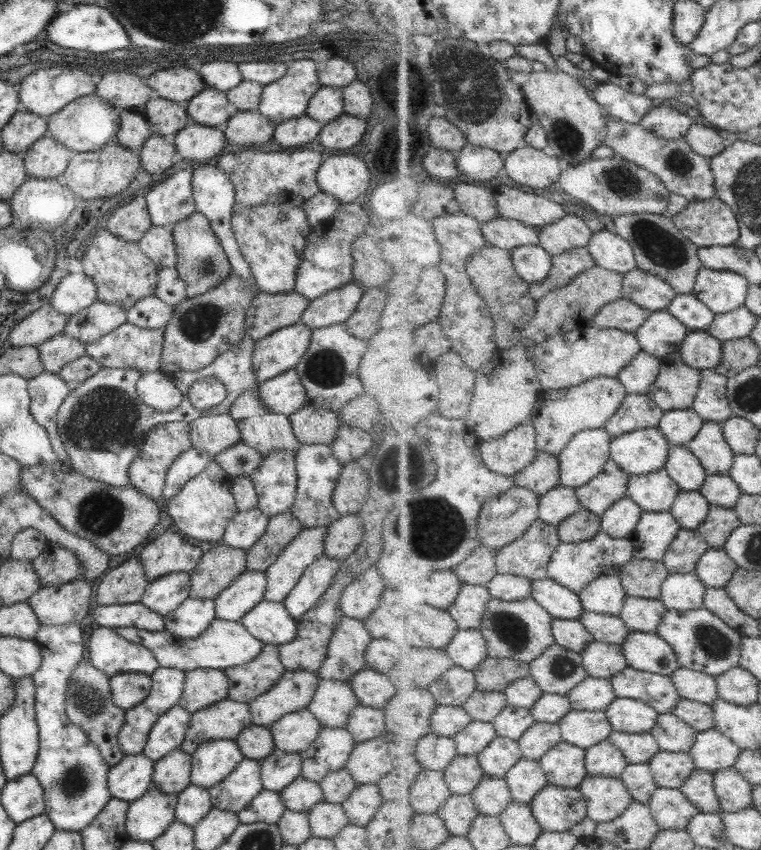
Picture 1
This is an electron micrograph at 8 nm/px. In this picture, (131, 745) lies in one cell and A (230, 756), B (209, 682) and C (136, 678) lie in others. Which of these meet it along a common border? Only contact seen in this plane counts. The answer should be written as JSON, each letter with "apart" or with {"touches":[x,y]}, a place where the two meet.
{"A":"apart","B":{"touches":[181,688]},"C":{"touches":[144,697]}}

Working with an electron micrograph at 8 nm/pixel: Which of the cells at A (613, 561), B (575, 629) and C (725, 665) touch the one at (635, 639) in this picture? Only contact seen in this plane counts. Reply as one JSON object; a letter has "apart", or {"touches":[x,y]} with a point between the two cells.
{"A":"apart","B":"apart","C":{"touches":[671,646]}}

